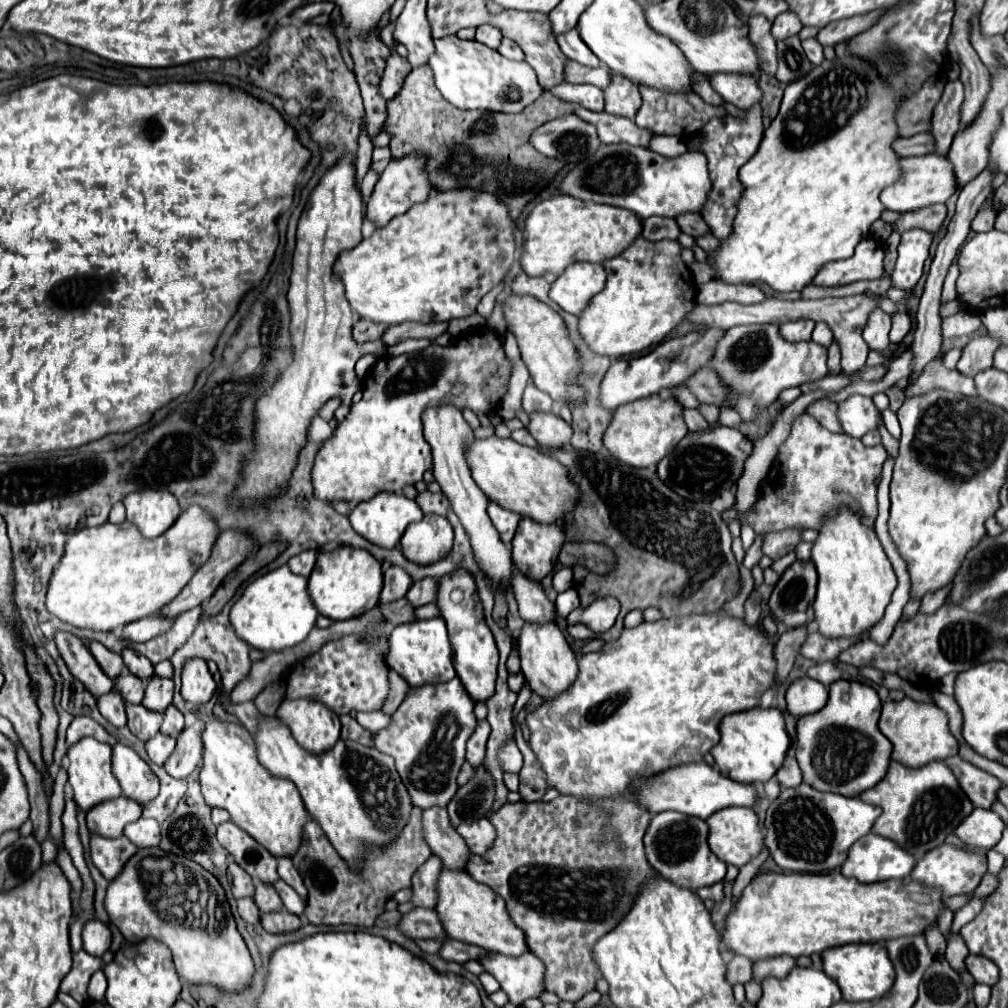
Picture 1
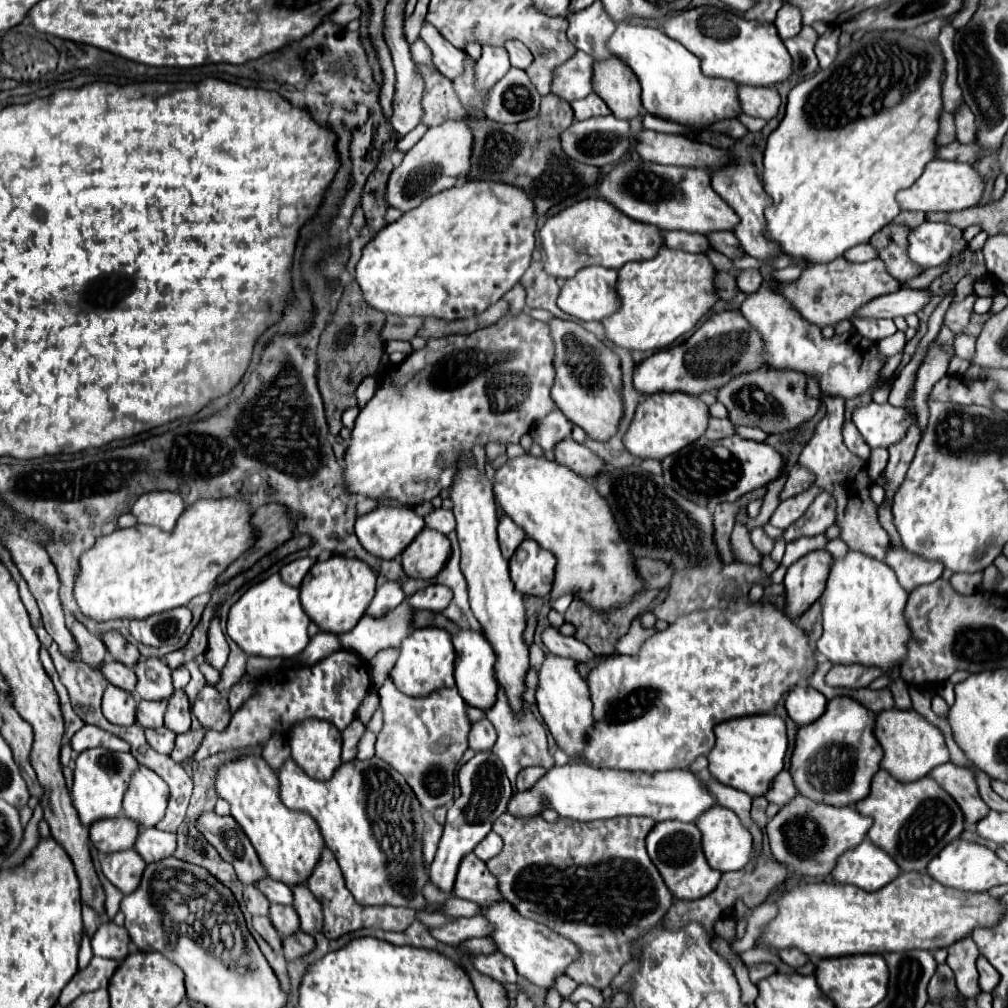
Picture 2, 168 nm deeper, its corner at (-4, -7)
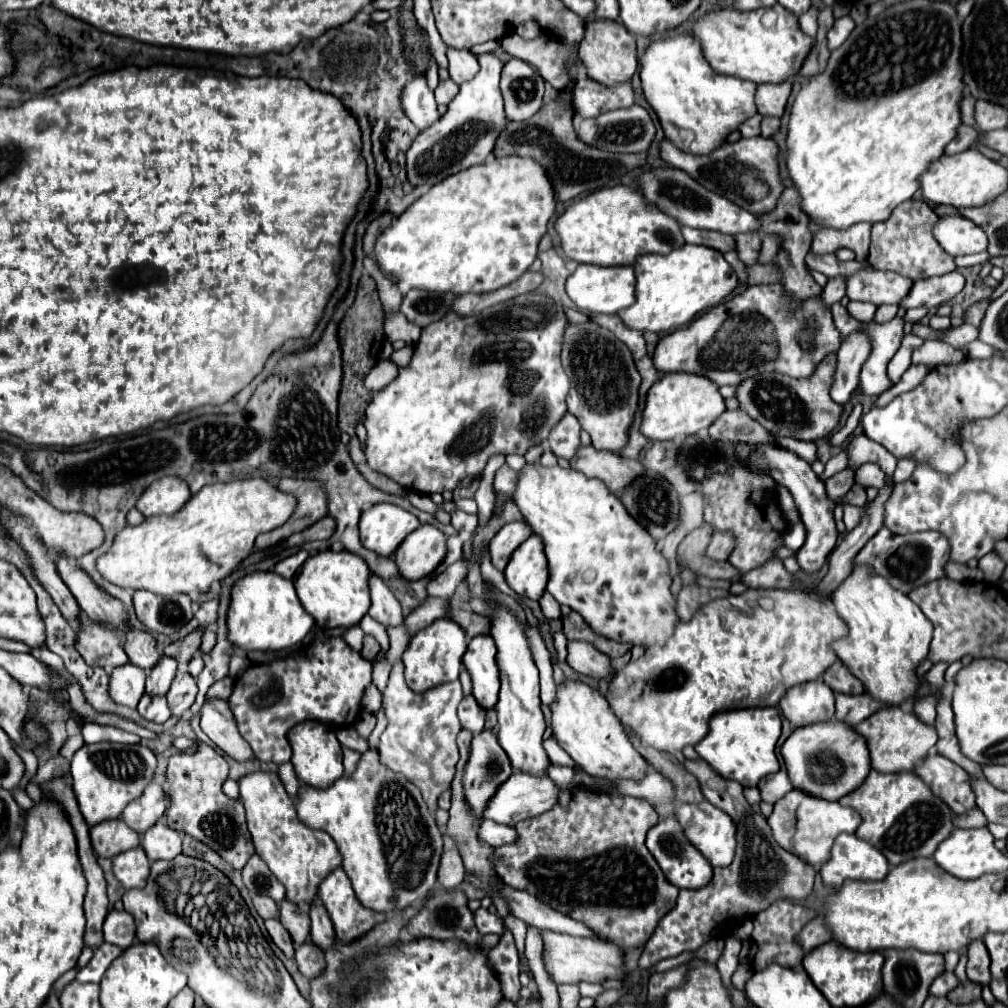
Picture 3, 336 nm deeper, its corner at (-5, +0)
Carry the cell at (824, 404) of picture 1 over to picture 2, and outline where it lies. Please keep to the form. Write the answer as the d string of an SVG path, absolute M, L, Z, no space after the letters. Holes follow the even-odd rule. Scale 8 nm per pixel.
M845 423L843 425L843 441L845 441L845 445L847 445L847 449L851 453L855 453L857 457L861 457L865 461L869 459L871 447L865 443L865 439L861 437L861 433L857 431L857 427L853 423Z

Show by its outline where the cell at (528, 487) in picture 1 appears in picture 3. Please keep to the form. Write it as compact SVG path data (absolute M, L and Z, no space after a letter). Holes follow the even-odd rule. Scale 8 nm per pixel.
M526 464L518 472L518 484L512 492L512 502L518 506L524 522L534 534L542 536L550 580L546 592L550 592L560 604L568 604L580 612L594 632L632 644L662 644L678 622L674 606L676 598L670 594L672 578L668 574L668 560L656 548L656 542L646 530L626 512L618 496L614 496L600 480L586 478L574 468Z

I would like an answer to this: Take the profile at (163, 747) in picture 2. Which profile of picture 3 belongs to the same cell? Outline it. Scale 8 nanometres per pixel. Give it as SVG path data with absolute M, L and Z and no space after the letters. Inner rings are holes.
M148 694L142 696L140 704L138 704L138 712L142 718L156 722L156 724L164 724L170 718L170 708L166 704L166 698L152 698Z

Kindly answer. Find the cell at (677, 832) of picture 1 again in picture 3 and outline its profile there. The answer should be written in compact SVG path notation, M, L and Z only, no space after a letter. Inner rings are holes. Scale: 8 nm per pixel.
M674 816L662 818L654 828L650 828L650 832L646 836L646 846L652 852L652 856L656 858L656 862L660 864L660 868L670 884L674 884L678 888L702 888L712 880L712 866L700 852L696 852L696 848L690 844L690 840L684 834L684 828L680 826L680 822Z

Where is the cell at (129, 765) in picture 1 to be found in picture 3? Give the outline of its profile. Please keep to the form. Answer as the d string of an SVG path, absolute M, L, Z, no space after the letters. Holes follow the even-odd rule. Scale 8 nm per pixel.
M152 780L140 798L132 800L124 812L122 812L122 820L126 820L126 824L130 828L134 828L136 832L146 832L150 826L156 824L156 820L166 812L166 792L162 788L162 784L158 784L156 780Z

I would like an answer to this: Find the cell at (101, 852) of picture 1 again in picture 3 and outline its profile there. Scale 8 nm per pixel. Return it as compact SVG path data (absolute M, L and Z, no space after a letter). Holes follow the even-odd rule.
M140 846L126 850L112 858L112 870L114 876L120 880L120 884L130 888L144 888L146 878L150 874L150 860L146 858L146 852L142 852Z

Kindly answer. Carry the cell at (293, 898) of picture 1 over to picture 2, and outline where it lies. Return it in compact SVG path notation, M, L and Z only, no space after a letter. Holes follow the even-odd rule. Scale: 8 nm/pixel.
M263 877L261 881L255 883L255 887L271 901L271 903L281 903L281 905L291 905L293 903L293 893L291 889L281 883L281 881L275 881L271 877Z

